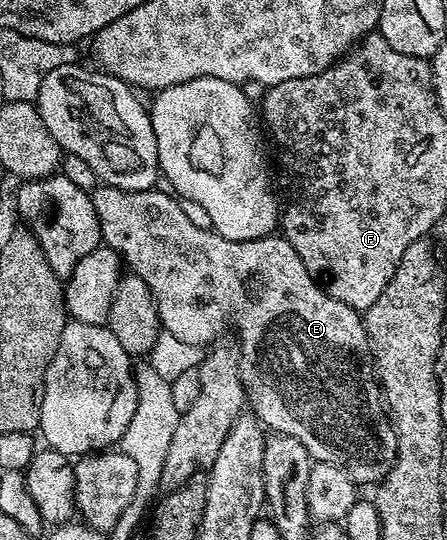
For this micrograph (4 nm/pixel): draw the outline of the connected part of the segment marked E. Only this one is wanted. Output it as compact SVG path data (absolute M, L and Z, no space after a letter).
M104 184L93 188L90 195L94 202L94 210L100 219L101 241L107 247L120 253L123 263L127 267L128 264L132 267L129 268L131 275L142 278L142 282L146 282L146 286L150 286L150 294L154 294L154 302L160 315L161 329L174 334L174 338L178 338L178 342L208 346L219 341L223 337L220 335L233 324L236 327L237 338L235 337L235 339L238 341L240 350L240 381L244 387L246 404L251 411L256 413L256 417L259 418L265 429L281 436L298 438L298 442L302 442L302 446L306 446L313 461L338 465L356 481L357 485L379 485L396 460L396 430L392 427L392 421L386 415L385 409L378 399L378 392L374 387L373 377L370 375L370 345L361 313L346 306L346 302L338 302L338 298L330 298L330 294L326 294L324 289L316 283L316 279L309 274L306 266L302 266L302 258L298 258L294 246L290 246L290 242L285 240L283 235L273 234L253 240L227 240L222 238L222 234L213 232L211 228L194 226L194 222L190 222L190 218L186 218L186 213L182 211L180 200L176 196L167 196L156 191L155 188L123 192L115 188L113 184Z

